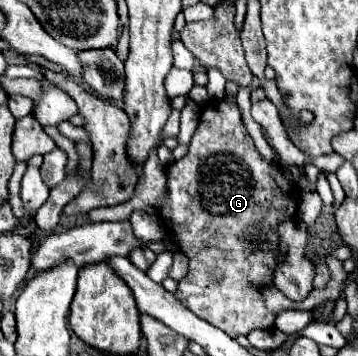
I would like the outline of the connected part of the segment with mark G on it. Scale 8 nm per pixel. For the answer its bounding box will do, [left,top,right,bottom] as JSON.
[161,100,299,338]

